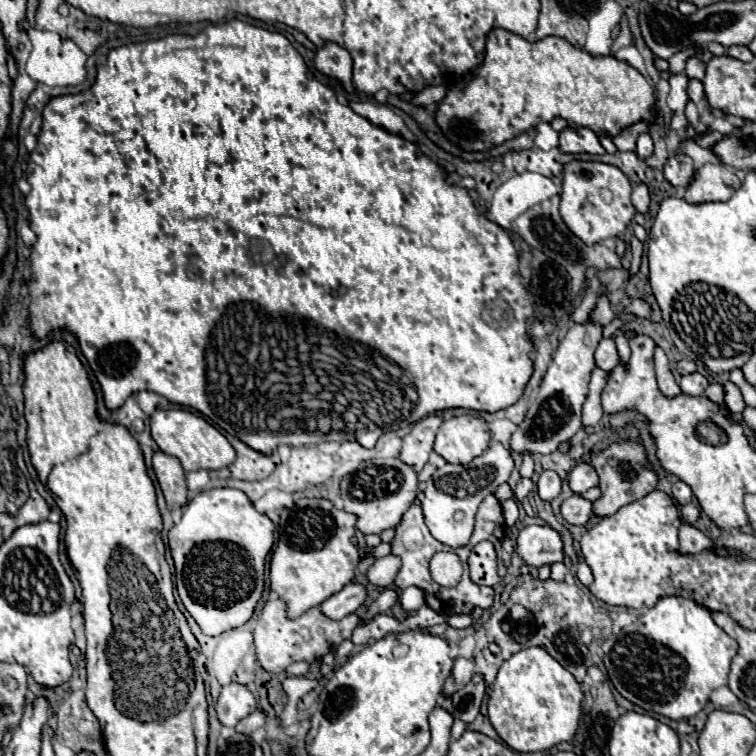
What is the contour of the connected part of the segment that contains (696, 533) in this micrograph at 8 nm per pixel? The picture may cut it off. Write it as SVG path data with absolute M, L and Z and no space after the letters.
M684 523L680 527L680 549L684 553L700 553L710 547L712 547L712 541L700 529L696 529L694 525L688 525L688 523Z

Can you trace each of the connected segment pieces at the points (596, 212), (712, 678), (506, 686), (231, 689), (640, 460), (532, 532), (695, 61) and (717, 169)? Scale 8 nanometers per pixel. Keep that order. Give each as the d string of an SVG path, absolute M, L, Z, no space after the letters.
M570 161L564 165L560 193L560 215L574 235L586 245L600 243L608 237L618 237L630 225L636 207L632 205L632 183L620 169L598 161Z
M662 597L636 623L624 627L618 637L602 643L602 661L616 691L630 703L680 721L704 709L714 689L728 683L730 661L738 645L714 621L712 613L684 597Z
M528 647L518 653L514 653L508 661L502 663L498 677L494 681L494 691L488 701L488 717L494 725L500 739L520 751L520 753L532 753L532 751L548 751L558 743L570 741L576 733L578 721L580 721L580 703L582 703L582 689L576 683L576 679L542 647Z
M230 683L222 687L222 693L214 707L220 723L226 727L234 727L248 713L254 713L258 705L256 705L256 697L244 685Z
M640 439L616 441L610 447L594 453L588 463L596 469L596 473L600 477L598 487L602 491L602 497L592 503L592 513L596 517L610 517L612 513L622 509L624 505L630 505L632 501L638 501L640 497L646 497L648 493L656 491L658 483L660 483L656 471L652 469L652 465L648 461L646 447Z
M528 525L516 539L516 553L530 567L554 565L564 559L560 535L546 525Z
M690 57L686 61L686 77L688 79L702 79L704 77L704 69L706 69L706 63L700 61L698 57Z
M706 163L694 175L694 181L688 185L684 199L688 203L704 201L728 201L732 193L742 185L738 175L732 169L724 169L720 163Z

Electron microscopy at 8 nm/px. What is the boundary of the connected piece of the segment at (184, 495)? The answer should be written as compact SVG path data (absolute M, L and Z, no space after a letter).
M156 451L152 459L152 467L158 477L160 489L166 497L168 509L172 511L172 509L184 507L188 503L188 487L186 487L186 473L180 461L172 455Z

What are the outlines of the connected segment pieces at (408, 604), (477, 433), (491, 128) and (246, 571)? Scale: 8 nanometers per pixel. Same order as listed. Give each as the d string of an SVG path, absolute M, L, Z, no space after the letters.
M408 587L408 589L404 589L400 593L398 601L400 601L400 605L402 605L404 611L414 613L414 611L418 611L424 605L424 591L418 589L418 587Z
M460 415L444 421L436 433L434 451L448 463L468 465L488 449L490 433L484 419L474 415Z
M492 29L486 41L486 59L468 81L450 87L448 95L442 99L436 123L444 135L466 151L486 151L492 145L500 145L506 139L516 137L542 121L552 121L554 117L564 117L568 123L588 127L596 131L598 137L616 137L630 125L638 121L654 123L656 113L656 93L654 87L644 79L644 75L632 65L608 57L592 57L584 49L576 49L562 37L544 37L540 41L526 41L506 29Z
M208 489L198 493L184 507L180 523L170 529L168 545L176 563L180 599L206 635L220 635L244 625L252 617L264 589L264 561L274 545L274 523L254 509L246 493L238 489Z

